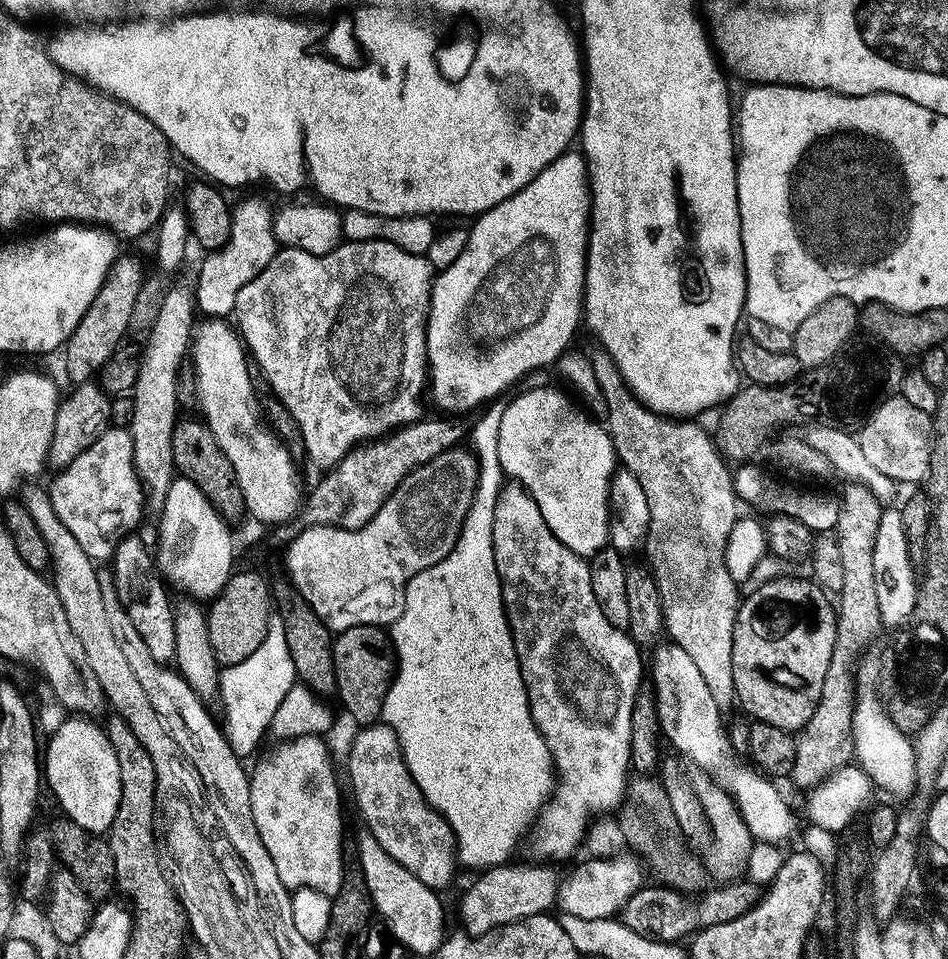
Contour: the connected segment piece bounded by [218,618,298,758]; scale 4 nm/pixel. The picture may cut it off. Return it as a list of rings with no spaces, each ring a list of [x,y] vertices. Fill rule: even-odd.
[[[272,618],[266,630],[266,638],[258,650],[245,661],[225,667],[220,673],[218,700],[224,703],[222,727],[230,746],[239,757],[247,758],[259,746],[260,739],[263,736],[265,738],[269,731],[271,718],[278,710],[279,703],[297,680],[290,650],[286,646],[283,622],[279,618]]]

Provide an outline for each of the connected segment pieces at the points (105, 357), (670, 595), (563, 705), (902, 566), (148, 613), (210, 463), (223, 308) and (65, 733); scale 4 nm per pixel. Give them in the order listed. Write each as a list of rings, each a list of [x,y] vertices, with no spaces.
[[[121,255],[108,271],[94,302],[79,320],[69,340],[64,344],[66,372],[73,385],[93,379],[105,364],[111,361],[113,352],[127,332],[136,302],[142,288],[144,272],[138,259]]]
[[[597,347],[595,351],[596,353],[591,353],[590,359],[594,366],[594,378],[598,378],[602,408],[608,411],[606,429],[612,437],[613,450],[616,451],[619,463],[623,465],[623,467],[629,468],[634,474],[634,478],[638,478],[638,482],[641,484],[642,490],[646,494],[646,502],[650,502],[650,526],[648,527],[648,538],[646,541],[649,560],[647,563],[650,565],[650,571],[660,591],[660,605],[664,611],[664,627],[667,635],[672,635],[669,637],[671,637],[675,644],[682,646],[682,650],[686,650],[686,654],[690,654],[694,658],[698,670],[702,670],[702,678],[706,678],[706,686],[710,686],[710,694],[714,694],[714,702],[721,706],[727,706],[728,703],[733,703],[733,701],[736,700],[734,674],[732,673],[732,635],[734,634],[734,622],[736,621],[736,609],[738,607],[738,595],[736,596],[738,581],[728,573],[728,568],[724,565],[724,548],[728,545],[730,530],[735,526],[738,519],[738,513],[736,513],[738,497],[736,495],[736,482],[733,469],[729,467],[724,457],[720,455],[713,437],[710,435],[709,429],[707,432],[706,429],[699,428],[699,426],[696,425],[697,421],[692,418],[673,418],[671,416],[662,416],[658,412],[651,412],[651,410],[633,394],[627,384],[624,383],[624,379],[618,370],[618,366],[614,362],[614,358],[610,358],[610,354],[605,348]]]
[[[508,482],[501,487],[500,496],[496,500],[496,509],[494,510],[494,562],[498,570],[498,578],[502,586],[502,598],[504,599],[504,609],[508,615],[508,625],[514,638],[514,650],[518,658],[518,666],[522,674],[522,682],[526,686],[526,698],[530,706],[532,721],[538,726],[542,738],[552,755],[552,766],[554,769],[554,787],[552,795],[548,797],[547,804],[540,810],[540,815],[536,817],[531,829],[530,839],[527,841],[528,848],[533,852],[535,859],[540,862],[557,862],[564,860],[567,856],[572,856],[576,852],[576,847],[586,840],[586,833],[593,823],[594,818],[601,814],[608,814],[613,810],[619,809],[624,800],[624,792],[627,790],[630,779],[630,726],[631,715],[634,712],[635,698],[642,691],[640,685],[640,675],[645,675],[646,668],[640,665],[641,649],[633,642],[631,635],[623,628],[615,628],[602,614],[598,606],[598,598],[594,598],[592,589],[592,570],[589,561],[585,557],[578,555],[574,550],[570,550],[566,545],[558,540],[551,532],[550,526],[546,524],[546,519],[542,516],[541,510],[535,504],[524,488],[516,482]]]
[[[896,506],[885,507],[880,513],[878,535],[874,538],[874,591],[878,594],[878,614],[885,629],[899,629],[908,621],[916,605],[917,587],[918,568],[910,558],[900,509]]]
[[[125,535],[117,543],[116,553],[112,555],[110,573],[117,590],[118,598],[122,602],[122,606],[125,607],[126,614],[134,622],[134,627],[138,630],[139,637],[146,642],[146,647],[150,650],[154,662],[163,666],[171,665],[175,661],[174,600],[168,597],[168,592],[164,589],[164,586],[166,587],[165,581],[158,575],[158,569],[154,563],[154,556],[150,551],[149,545],[145,544],[139,535]]]
[[[177,419],[173,427],[173,466],[175,471],[181,477],[190,482],[194,482],[194,486],[198,486],[198,490],[202,490],[202,494],[212,503],[214,510],[223,520],[235,522],[241,515],[245,515],[244,499],[242,498],[242,490],[238,486],[238,478],[234,474],[234,466],[230,462],[230,458],[226,458],[226,454],[222,454],[222,446],[218,446],[218,441],[214,439],[214,434],[204,423],[203,419],[184,420]]]
[[[252,196],[240,205],[231,209],[232,225],[229,240],[220,251],[209,251],[200,264],[200,273],[194,277],[195,307],[212,318],[228,318],[232,316],[234,302],[238,298],[238,290],[250,282],[250,278],[258,278],[266,266],[276,256],[278,245],[272,229],[274,208],[264,200]]]
[[[70,716],[66,719],[68,720],[64,721],[53,734],[48,744],[48,752],[46,748],[43,753],[42,772],[46,777],[47,787],[49,784],[64,810],[63,815],[83,829],[101,835],[107,833],[109,826],[113,824],[121,797],[118,756],[110,744],[107,731],[101,725],[96,726],[97,723],[87,717]]]

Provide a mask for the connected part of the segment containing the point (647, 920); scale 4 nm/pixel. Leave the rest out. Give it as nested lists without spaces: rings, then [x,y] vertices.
[[[749,880],[731,881],[708,888],[697,899],[660,884],[653,885],[642,886],[626,901],[620,911],[620,919],[636,934],[664,943],[677,943],[702,928],[733,921],[755,906],[764,893],[763,885]]]

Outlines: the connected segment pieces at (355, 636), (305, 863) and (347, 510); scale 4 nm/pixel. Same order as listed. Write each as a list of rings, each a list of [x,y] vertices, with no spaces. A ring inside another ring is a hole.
[[[379,624],[350,626],[335,633],[332,654],[336,696],[341,706],[352,715],[356,726],[377,723],[382,717],[382,706],[396,671],[396,649],[392,646],[391,635]]]
[[[310,735],[277,743],[275,745],[277,748],[256,769],[251,769],[250,806],[253,808],[253,822],[257,827],[257,832],[261,835],[267,853],[274,858],[275,869],[278,870],[278,875],[286,887],[291,890],[309,888],[334,897],[342,886],[342,878],[346,871],[346,863],[344,864],[344,816],[340,813],[340,788],[336,785],[336,772],[332,769],[332,760],[328,757],[328,748],[323,742],[324,740],[319,735]]]
[[[437,417],[405,425],[385,437],[367,441],[349,451],[323,475],[325,477],[313,488],[310,496],[305,497],[300,510],[301,523],[305,527],[334,525],[342,529],[364,526],[413,469],[432,461],[448,448],[457,447],[463,441],[461,439],[471,433],[469,417]]]

